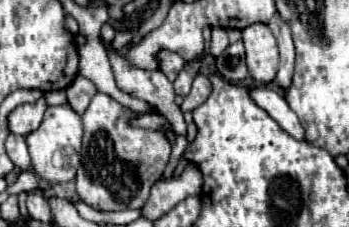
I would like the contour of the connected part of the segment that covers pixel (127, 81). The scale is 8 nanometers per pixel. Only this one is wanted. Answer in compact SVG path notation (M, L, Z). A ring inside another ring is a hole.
M105 44L105 48L109 52L117 86L135 98L141 98L153 104L157 112L169 122L171 130L179 136L185 136L187 124L185 124L181 108L175 104L175 90L173 90L173 84L167 80L167 76L159 70L147 72L147 70L133 68L123 56L119 56L111 48L111 44Z

